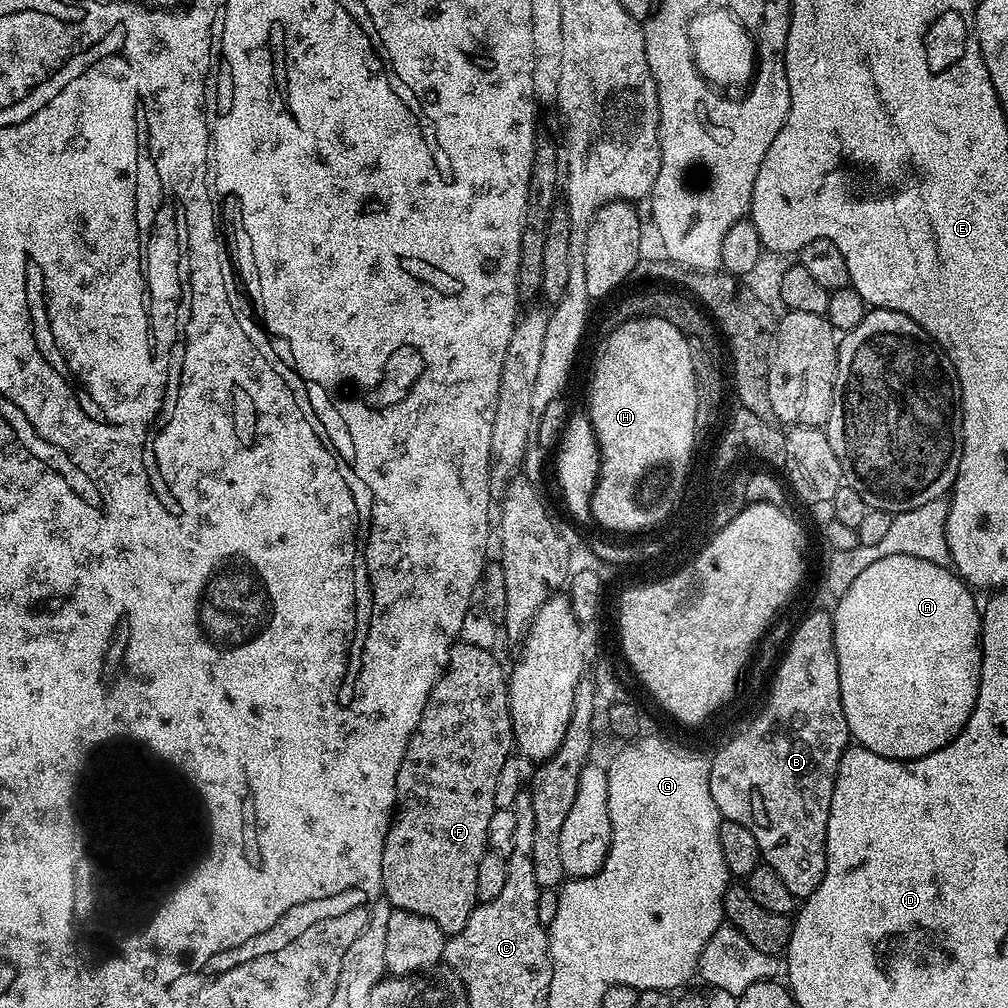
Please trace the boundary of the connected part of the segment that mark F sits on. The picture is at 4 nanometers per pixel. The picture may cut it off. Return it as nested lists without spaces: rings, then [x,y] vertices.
[[[463,642],[453,644],[448,655],[448,667],[443,676],[438,678],[434,690],[430,690],[430,698],[426,702],[426,710],[422,710],[422,718],[418,718],[418,726],[406,746],[406,754],[402,758],[402,766],[398,766],[396,779],[396,806],[392,824],[386,834],[386,842],[382,850],[382,896],[392,905],[393,909],[401,908],[414,914],[422,914],[433,920],[446,934],[460,932],[462,926],[470,918],[477,906],[476,891],[478,890],[478,862],[482,862],[485,852],[489,851],[488,831],[490,818],[497,810],[494,802],[494,790],[498,787],[498,774],[502,774],[502,766],[506,766],[506,758],[513,755],[512,719],[508,705],[508,676],[506,668],[496,661],[495,651],[470,646]]]

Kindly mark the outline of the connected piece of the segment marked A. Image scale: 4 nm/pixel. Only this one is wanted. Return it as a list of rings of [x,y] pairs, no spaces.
[[[890,554],[890,558],[878,558],[871,566],[866,566],[858,578],[850,585],[850,590],[835,601],[836,612],[831,613],[834,630],[834,646],[838,658],[838,682],[842,694],[842,710],[846,714],[848,731],[851,739],[859,747],[870,750],[874,754],[882,754],[891,760],[917,760],[923,756],[942,750],[953,738],[964,730],[966,722],[976,705],[980,689],[980,622],[982,619],[978,600],[972,597],[973,589],[951,567],[943,568],[934,562],[926,562],[922,558],[914,558],[910,554]]]

